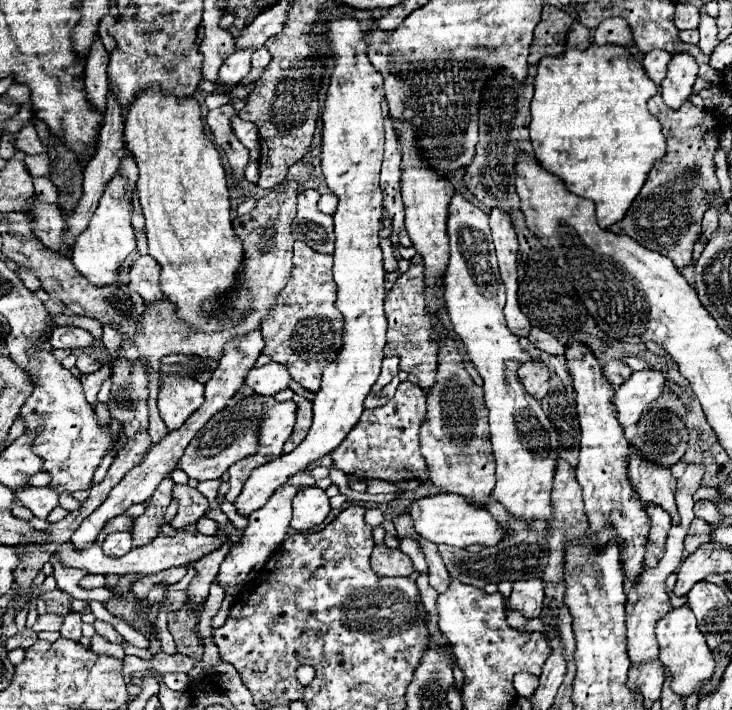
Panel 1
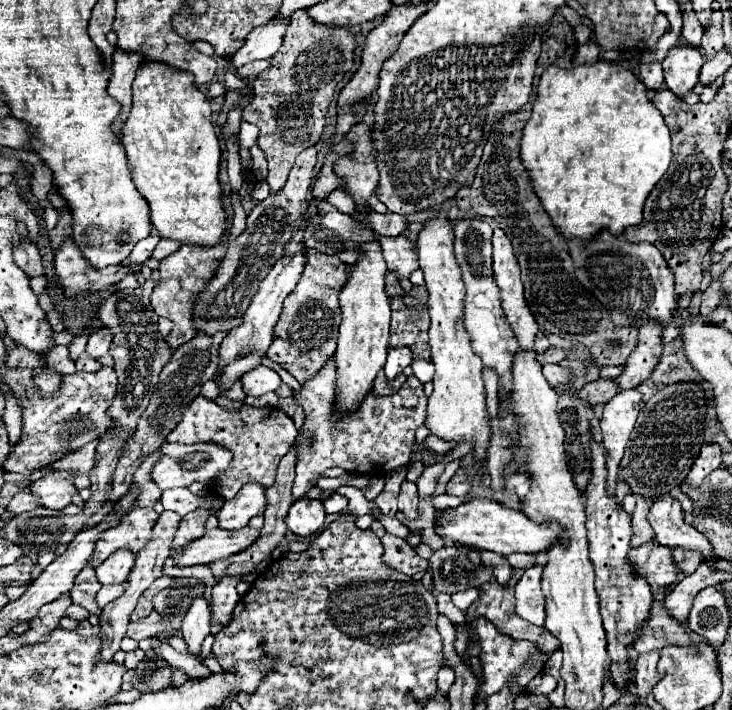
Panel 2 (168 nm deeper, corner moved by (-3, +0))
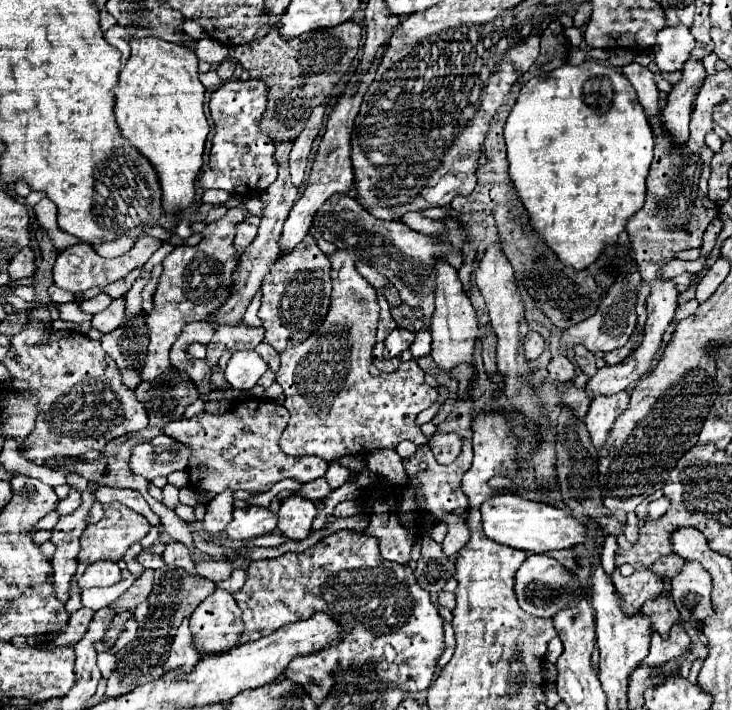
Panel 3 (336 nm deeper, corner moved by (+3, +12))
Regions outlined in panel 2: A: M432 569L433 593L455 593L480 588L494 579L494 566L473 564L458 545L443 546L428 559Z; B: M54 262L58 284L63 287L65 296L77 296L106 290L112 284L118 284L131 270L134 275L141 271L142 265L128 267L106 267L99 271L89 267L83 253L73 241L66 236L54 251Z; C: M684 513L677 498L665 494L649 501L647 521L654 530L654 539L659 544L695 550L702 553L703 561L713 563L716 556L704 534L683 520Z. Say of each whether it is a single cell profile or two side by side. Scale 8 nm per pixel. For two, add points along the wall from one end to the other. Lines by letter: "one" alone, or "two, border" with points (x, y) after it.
A: one
B: one
C: one

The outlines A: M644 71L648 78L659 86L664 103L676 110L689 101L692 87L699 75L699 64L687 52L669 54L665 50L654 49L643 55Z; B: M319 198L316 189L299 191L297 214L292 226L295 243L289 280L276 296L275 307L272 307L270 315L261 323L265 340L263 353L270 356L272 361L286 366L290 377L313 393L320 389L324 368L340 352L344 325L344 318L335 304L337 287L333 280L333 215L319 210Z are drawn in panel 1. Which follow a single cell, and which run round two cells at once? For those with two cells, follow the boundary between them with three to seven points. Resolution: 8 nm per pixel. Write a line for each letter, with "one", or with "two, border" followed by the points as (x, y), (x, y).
A: two, border (673, 55), (667, 63), (665, 75), (659, 83), (659, 87)
B: two, border (295, 241), (301, 240), (317, 251), (332, 255)

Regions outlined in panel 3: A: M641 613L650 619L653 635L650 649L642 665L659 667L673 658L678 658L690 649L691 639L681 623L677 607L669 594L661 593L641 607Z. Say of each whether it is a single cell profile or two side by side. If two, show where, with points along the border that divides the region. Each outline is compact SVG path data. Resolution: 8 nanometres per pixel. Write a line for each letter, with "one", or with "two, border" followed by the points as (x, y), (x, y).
A: two, border (678, 622), (671, 627), (666, 638), (659, 634), (653, 634)

